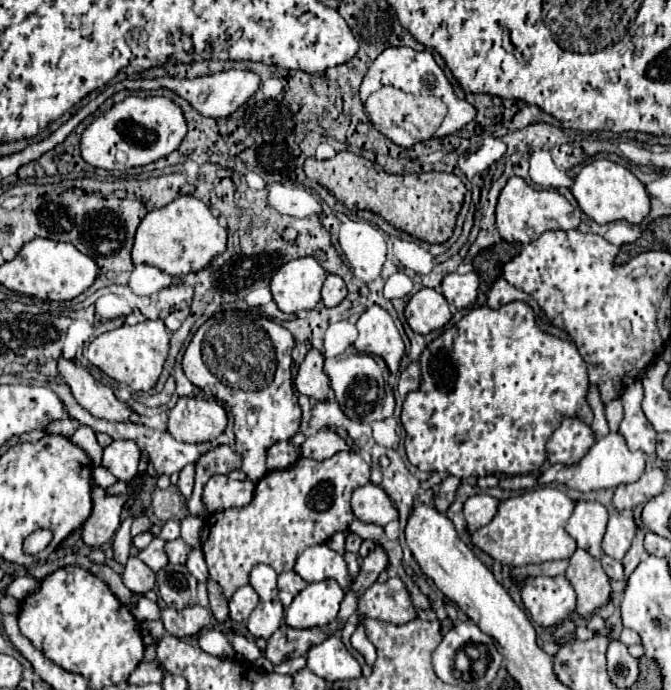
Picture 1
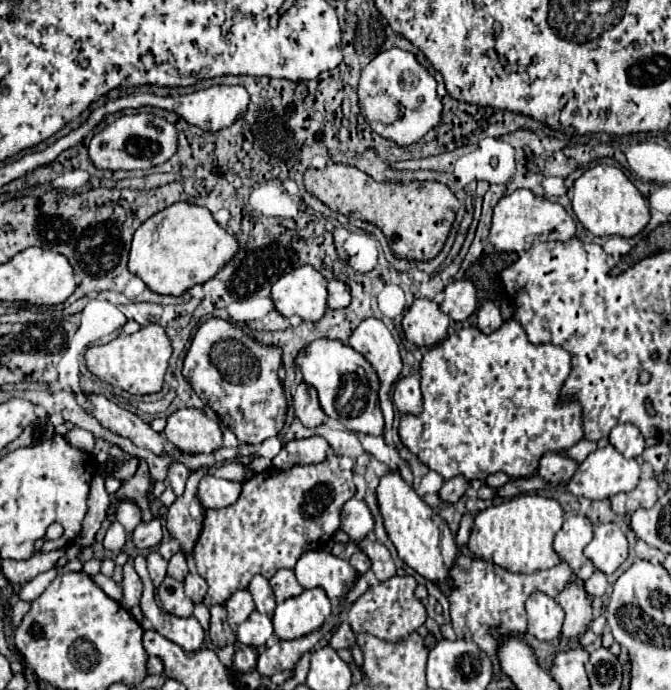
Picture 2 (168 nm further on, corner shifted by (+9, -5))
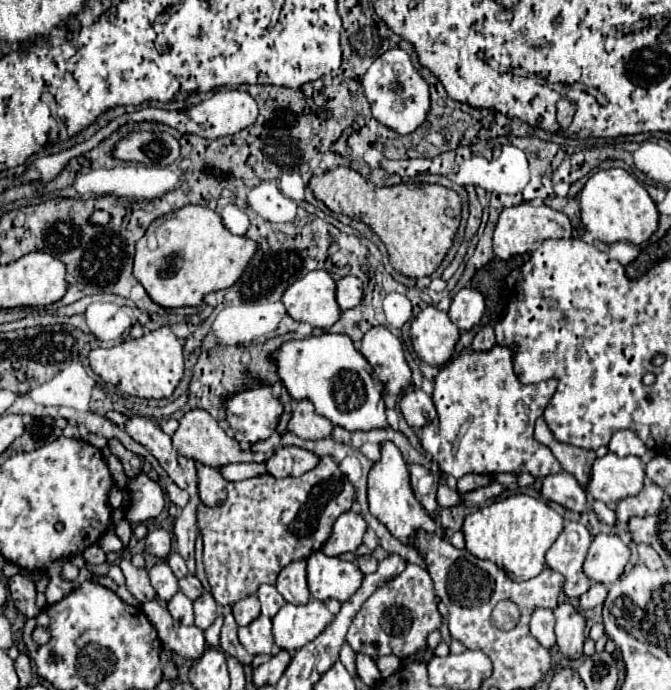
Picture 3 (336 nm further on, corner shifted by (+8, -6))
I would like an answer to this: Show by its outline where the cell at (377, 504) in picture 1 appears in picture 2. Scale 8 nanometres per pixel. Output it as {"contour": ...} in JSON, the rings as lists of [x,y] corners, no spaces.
{"contour":[[[351,497],[343,505],[343,511],[341,511],[341,529],[353,541],[359,541],[359,539],[365,539],[367,533],[373,531],[373,527],[375,527],[375,521],[373,521],[373,515],[371,515],[369,507],[365,505],[365,501]]]}

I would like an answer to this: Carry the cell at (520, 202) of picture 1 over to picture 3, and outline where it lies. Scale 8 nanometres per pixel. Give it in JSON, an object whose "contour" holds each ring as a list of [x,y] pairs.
{"contour":[[[522,202],[518,206],[506,208],[496,224],[494,230],[494,254],[498,258],[512,258],[518,254],[534,252],[544,240],[548,238],[570,238],[572,226],[566,214],[548,208],[546,204],[534,204],[534,202]]]}

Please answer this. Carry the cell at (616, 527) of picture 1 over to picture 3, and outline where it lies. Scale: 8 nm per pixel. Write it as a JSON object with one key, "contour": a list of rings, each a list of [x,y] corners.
{"contour":[[[596,534],[584,562],[584,574],[604,586],[614,584],[630,560],[630,548],[612,534]]]}

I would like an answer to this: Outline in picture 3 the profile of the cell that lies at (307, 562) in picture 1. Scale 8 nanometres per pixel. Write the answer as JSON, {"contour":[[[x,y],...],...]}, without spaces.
{"contour":[[[322,552],[308,558],[308,588],[316,600],[334,598],[344,604],[360,588],[362,578],[364,574],[356,562],[330,558]]]}

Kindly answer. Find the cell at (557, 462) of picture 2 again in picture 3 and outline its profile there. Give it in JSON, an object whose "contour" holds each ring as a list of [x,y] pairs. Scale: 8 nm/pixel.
{"contour":[[[558,472],[554,476],[546,476],[544,484],[542,484],[542,496],[546,500],[552,500],[578,514],[588,510],[588,500],[586,500],[584,488],[568,472]]]}

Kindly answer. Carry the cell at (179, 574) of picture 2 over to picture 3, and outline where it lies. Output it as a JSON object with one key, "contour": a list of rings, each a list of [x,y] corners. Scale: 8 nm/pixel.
{"contour":[[[186,576],[180,580],[180,590],[190,598],[190,600],[196,600],[198,596],[202,596],[204,592],[204,586],[200,584],[200,580],[196,576]]]}

